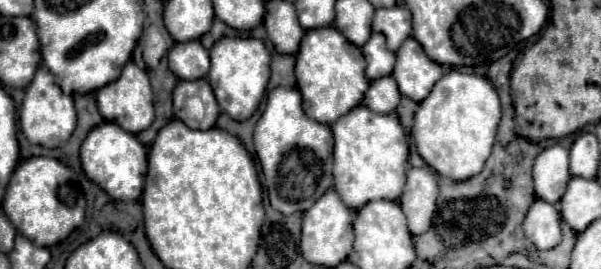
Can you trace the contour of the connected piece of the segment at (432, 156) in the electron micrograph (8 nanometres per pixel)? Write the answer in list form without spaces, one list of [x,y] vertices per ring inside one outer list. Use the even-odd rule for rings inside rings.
[[[450,70],[434,84],[430,96],[422,100],[414,116],[412,138],[418,154],[432,170],[454,182],[462,182],[484,168],[494,146],[498,122],[500,98],[490,80]]]

